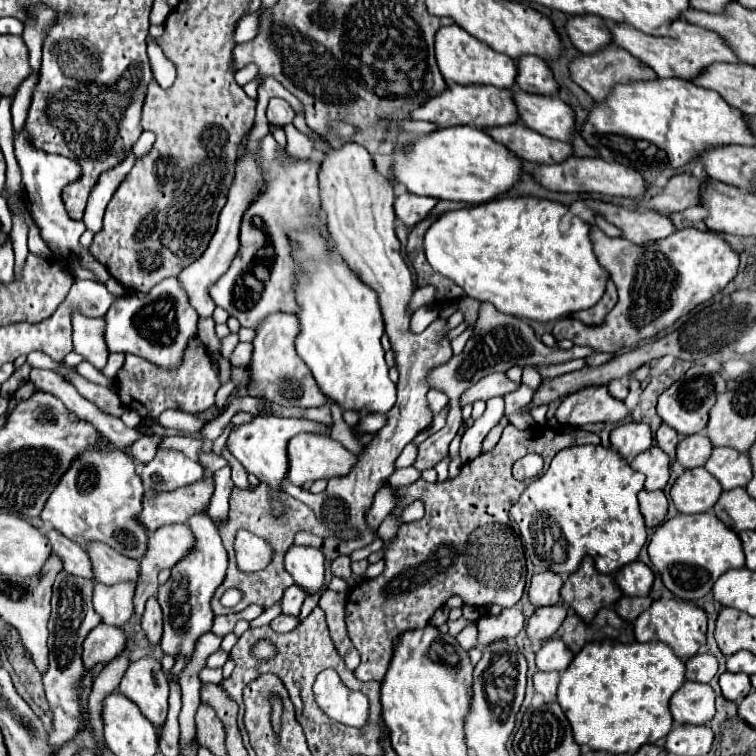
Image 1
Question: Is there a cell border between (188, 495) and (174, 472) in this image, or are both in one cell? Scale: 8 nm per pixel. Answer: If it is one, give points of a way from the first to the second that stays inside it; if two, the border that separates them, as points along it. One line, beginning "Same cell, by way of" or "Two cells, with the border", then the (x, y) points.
Two cells, with the border (145, 489), (171, 492), (182, 486), (198, 482), (198, 480), (202, 480), (205, 477)

